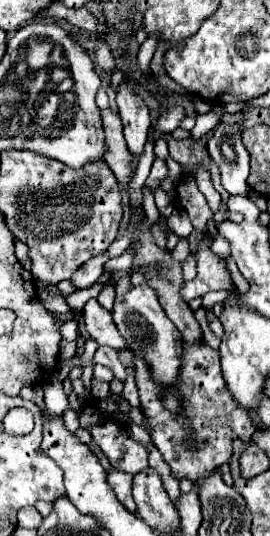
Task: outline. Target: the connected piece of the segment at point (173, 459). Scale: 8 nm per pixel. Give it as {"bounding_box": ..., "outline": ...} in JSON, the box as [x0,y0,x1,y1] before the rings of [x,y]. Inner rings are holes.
{"bounding_box":[134,342,254,482],"outline":[[[182,342],[182,354],[180,354],[180,376],[178,376],[178,396],[182,400],[180,410],[172,412],[164,406],[164,390],[160,382],[152,380],[152,372],[146,366],[146,360],[134,354],[134,374],[136,374],[136,386],[140,394],[140,408],[144,414],[144,422],[148,428],[148,434],[152,436],[152,444],[160,450],[162,460],[170,466],[172,476],[176,480],[190,480],[198,482],[200,478],[210,476],[218,466],[226,464],[232,456],[232,442],[240,438],[242,442],[248,442],[254,434],[254,422],[228,396],[228,388],[224,384],[224,376],[220,372],[220,352],[210,348],[208,344],[188,344]],[[192,438],[192,446],[186,444],[186,440]]]}

